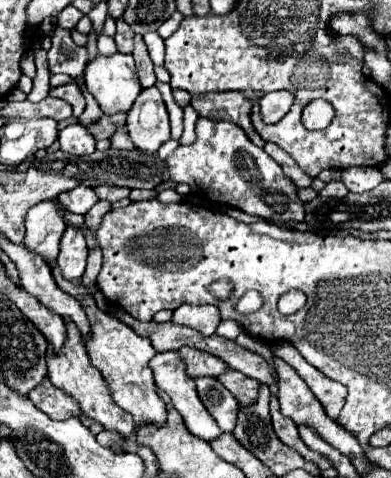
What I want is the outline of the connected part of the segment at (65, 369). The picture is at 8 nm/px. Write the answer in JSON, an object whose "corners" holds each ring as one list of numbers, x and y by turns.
{"corners":[[65,320,65,324,67,324,67,342,65,342,65,348,59,354,51,352,51,348,47,350,49,380,53,382,53,386,57,386,59,390,63,390,71,398,75,398,77,404,79,404,79,408,81,408,81,412,85,416,89,416,91,420,99,422,105,430,115,430,117,434,121,434,123,438,127,438,129,434,135,432,135,420,133,420,133,416,129,416,125,410,121,410,113,402,105,378,101,376,101,372,89,360,85,340,83,340,81,332,77,330,77,326,71,320]]}

